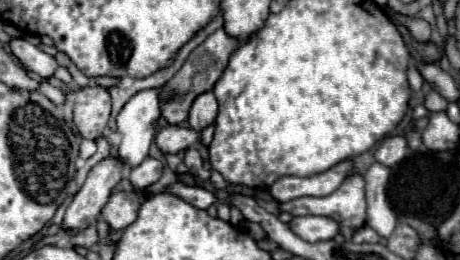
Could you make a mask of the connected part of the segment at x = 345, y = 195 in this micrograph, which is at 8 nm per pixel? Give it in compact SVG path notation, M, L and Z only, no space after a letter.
M350 174L342 186L320 198L304 196L288 202L280 202L280 210L292 216L326 216L340 224L346 240L352 240L354 228L364 226L366 222L366 182L362 174Z

